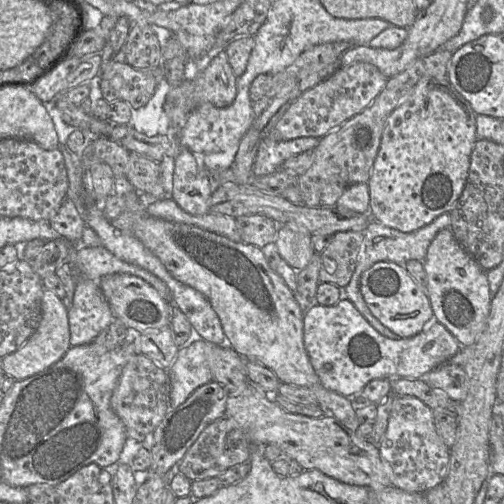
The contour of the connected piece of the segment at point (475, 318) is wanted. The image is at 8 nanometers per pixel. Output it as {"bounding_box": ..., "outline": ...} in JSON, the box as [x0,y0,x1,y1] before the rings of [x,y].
{"bounding_box":[423,229,493,347],"outline":[[[450,229],[441,230],[433,239],[423,266],[434,319],[442,324],[462,347],[471,346],[485,327],[490,313],[493,296],[487,271],[460,245]]]}

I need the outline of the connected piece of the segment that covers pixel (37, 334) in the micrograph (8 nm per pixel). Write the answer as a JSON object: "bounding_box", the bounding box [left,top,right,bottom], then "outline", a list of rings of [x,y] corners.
{"bounding_box":[3,289,70,381],"outline":[[[45,289],[42,299],[42,317],[39,325],[20,349],[3,358],[4,373],[16,381],[24,380],[41,373],[55,364],[65,355],[70,347],[68,309],[66,309],[63,301],[54,292]]]}

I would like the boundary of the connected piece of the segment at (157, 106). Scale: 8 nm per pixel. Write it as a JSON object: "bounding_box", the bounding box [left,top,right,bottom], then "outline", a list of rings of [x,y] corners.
{"bounding_box":[128,77,172,137],"outline":[[[164,77],[149,102],[139,109],[132,110],[128,125],[148,137],[172,134],[171,121],[164,111],[164,103],[169,91],[170,84]]]}

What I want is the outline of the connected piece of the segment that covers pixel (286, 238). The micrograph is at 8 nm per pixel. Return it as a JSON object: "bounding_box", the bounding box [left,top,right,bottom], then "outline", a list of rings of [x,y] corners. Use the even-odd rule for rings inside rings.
{"bounding_box":[275,225,313,271],"outline":[[[279,225],[275,246],[282,259],[294,270],[300,271],[313,258],[311,238],[306,231]]]}

